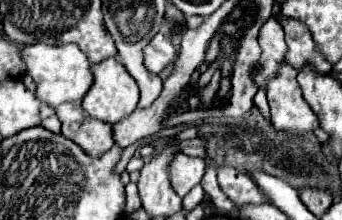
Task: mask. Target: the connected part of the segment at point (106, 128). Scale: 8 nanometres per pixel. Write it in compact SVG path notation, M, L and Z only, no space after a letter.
M64 102L56 108L56 116L62 122L62 136L72 138L86 154L100 158L114 146L112 126L100 120L94 120L86 114L80 102Z

